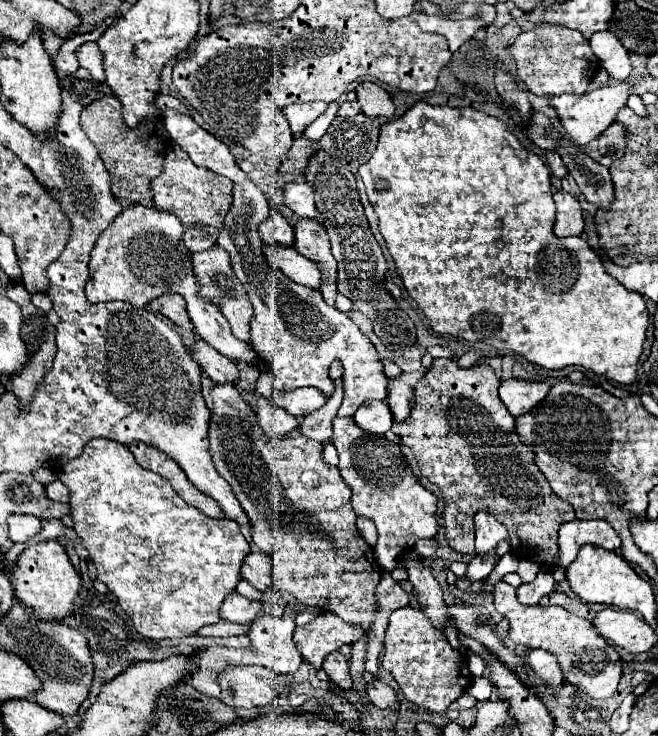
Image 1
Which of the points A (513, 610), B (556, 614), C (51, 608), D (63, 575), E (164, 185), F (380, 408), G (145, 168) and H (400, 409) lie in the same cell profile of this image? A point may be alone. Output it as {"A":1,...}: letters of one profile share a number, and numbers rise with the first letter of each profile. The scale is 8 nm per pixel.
{"A":1,"B":1,"C":2,"D":2,"E":3,"F":4,"G":5,"H":6}

